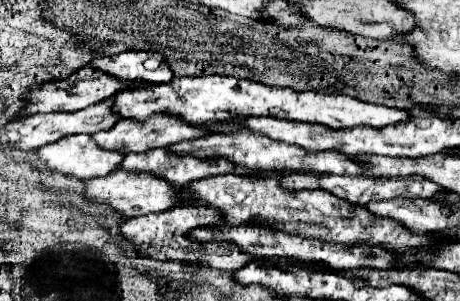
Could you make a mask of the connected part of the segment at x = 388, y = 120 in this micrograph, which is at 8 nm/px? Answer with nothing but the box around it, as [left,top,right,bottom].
[113,76,409,128]

